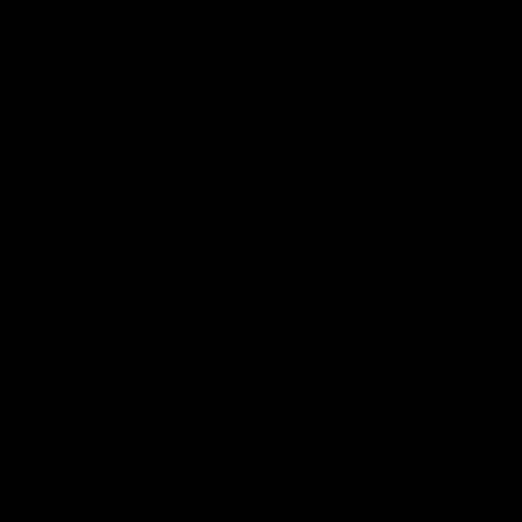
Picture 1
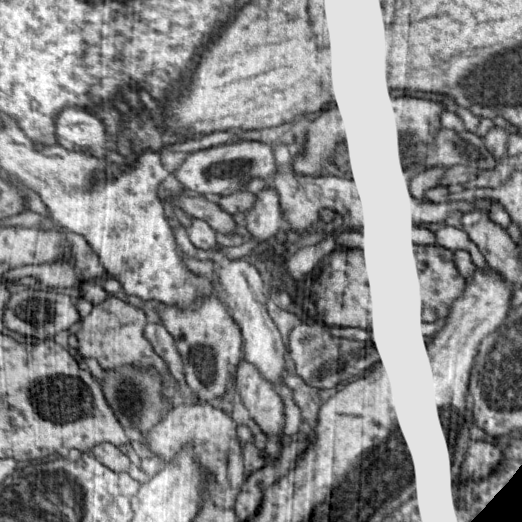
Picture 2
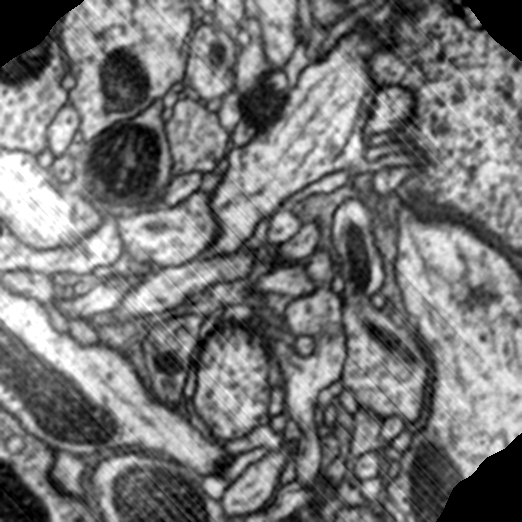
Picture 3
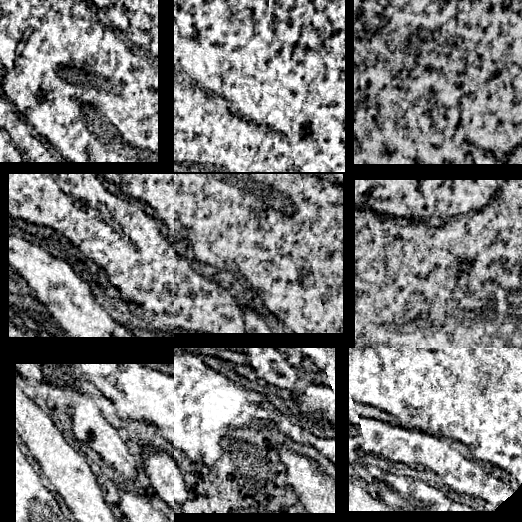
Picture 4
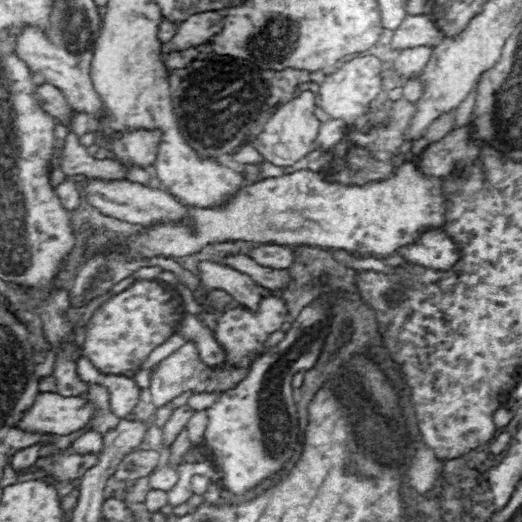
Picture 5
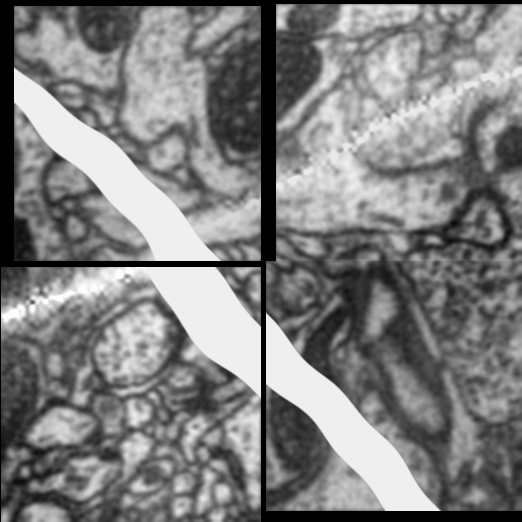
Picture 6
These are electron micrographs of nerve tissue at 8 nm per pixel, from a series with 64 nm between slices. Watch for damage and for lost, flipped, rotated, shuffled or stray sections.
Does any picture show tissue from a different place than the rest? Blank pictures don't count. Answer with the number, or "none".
4

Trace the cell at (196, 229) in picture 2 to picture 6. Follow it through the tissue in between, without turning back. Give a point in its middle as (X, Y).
(310, 246)

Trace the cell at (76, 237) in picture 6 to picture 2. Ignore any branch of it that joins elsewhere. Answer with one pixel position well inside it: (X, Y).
(247, 504)

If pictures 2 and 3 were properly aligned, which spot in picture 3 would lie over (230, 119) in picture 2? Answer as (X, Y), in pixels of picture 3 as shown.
(405, 245)

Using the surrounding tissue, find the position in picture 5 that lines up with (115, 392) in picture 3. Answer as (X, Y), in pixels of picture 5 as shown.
(48, 248)

